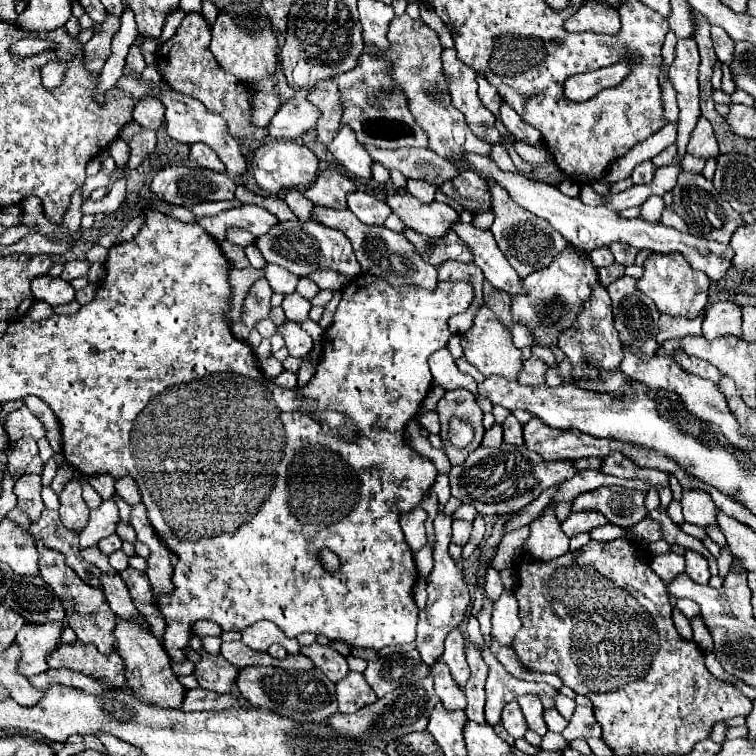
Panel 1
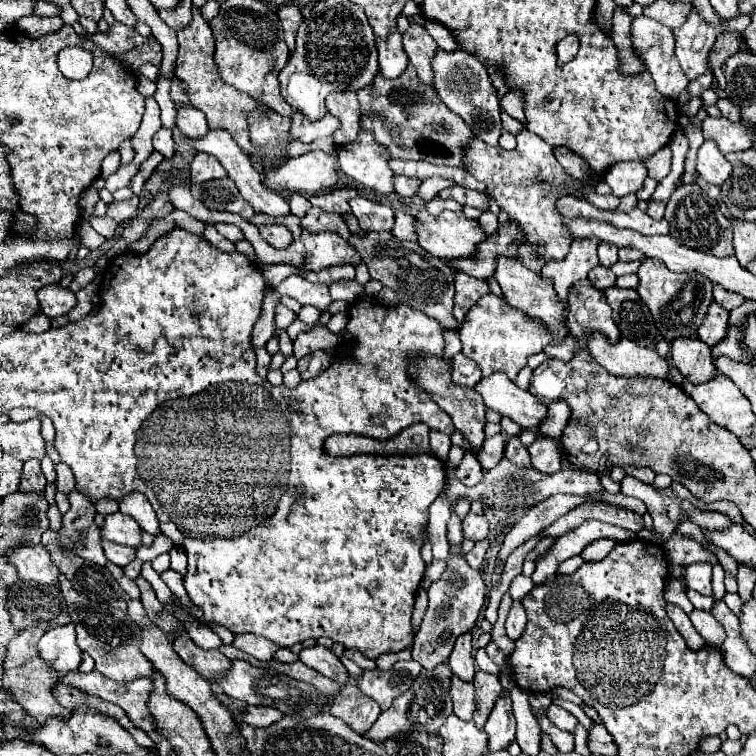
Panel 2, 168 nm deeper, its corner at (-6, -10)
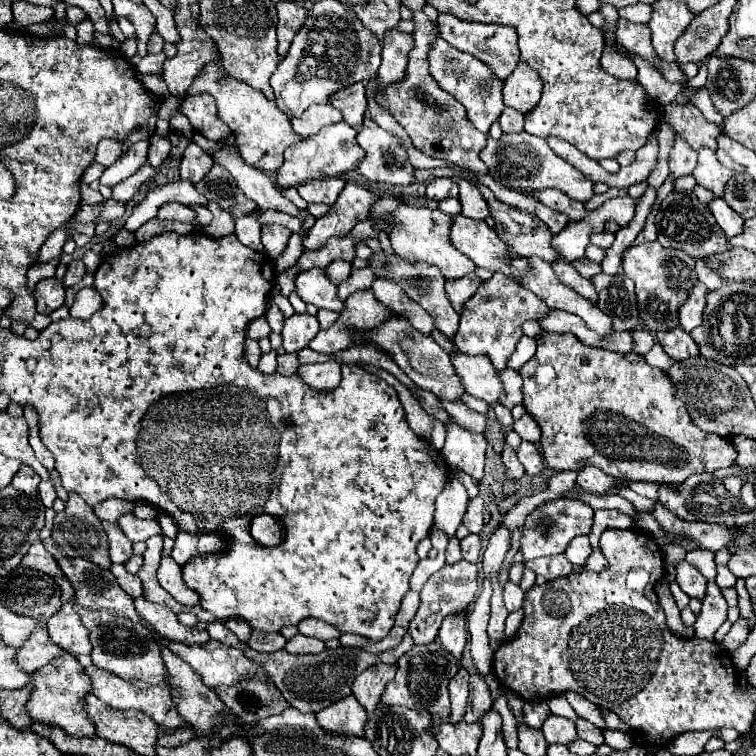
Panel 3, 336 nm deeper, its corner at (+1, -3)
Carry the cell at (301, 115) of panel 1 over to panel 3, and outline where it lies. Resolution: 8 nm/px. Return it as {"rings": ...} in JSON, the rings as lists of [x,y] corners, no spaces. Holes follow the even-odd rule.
{"rings":[[[330,103],[314,105],[306,113],[302,113],[300,117],[292,119],[292,129],[300,137],[310,137],[310,135],[318,133],[322,127],[338,123],[338,121],[342,121],[342,113],[336,107],[332,107]]]}

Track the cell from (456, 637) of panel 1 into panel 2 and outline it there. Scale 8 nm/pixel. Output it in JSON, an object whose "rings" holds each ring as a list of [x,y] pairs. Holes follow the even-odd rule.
{"rings":[[[471,632],[461,634],[461,638],[455,640],[455,646],[449,654],[449,666],[455,676],[459,676],[465,682],[473,680],[475,668],[473,668],[473,644],[471,644]]]}

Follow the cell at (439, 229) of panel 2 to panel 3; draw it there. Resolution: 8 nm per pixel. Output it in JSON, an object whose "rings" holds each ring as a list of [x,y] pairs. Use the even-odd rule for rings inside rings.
{"rings":[[[454,215],[450,227],[450,241],[458,251],[472,259],[476,267],[484,267],[492,273],[500,271],[506,275],[518,275],[518,271],[508,267],[510,257],[506,255],[506,245],[484,221]]]}

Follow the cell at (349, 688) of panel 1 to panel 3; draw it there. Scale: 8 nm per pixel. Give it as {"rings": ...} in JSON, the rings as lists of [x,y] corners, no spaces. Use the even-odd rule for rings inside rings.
{"rings":[[[348,695],[346,699],[340,699],[338,703],[332,703],[330,707],[324,707],[322,711],[318,711],[316,719],[324,729],[336,735],[364,737],[368,713],[362,711],[360,703],[352,695]]]}

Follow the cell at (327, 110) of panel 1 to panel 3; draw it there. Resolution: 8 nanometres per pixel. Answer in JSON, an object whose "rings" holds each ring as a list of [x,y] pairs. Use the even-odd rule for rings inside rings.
{"rings":[[[354,83],[346,89],[336,91],[334,95],[330,95],[330,103],[336,109],[340,109],[340,113],[344,115],[344,121],[350,123],[350,127],[354,127],[356,131],[362,129],[362,117],[366,111],[364,83]]]}

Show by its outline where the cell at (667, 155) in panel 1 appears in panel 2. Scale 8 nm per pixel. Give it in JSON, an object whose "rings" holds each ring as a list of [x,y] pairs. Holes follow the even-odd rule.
{"rings":[[[663,146],[657,154],[647,158],[645,166],[647,166],[647,176],[649,178],[653,178],[657,182],[663,180],[671,170],[671,150],[669,150],[669,146]]]}

